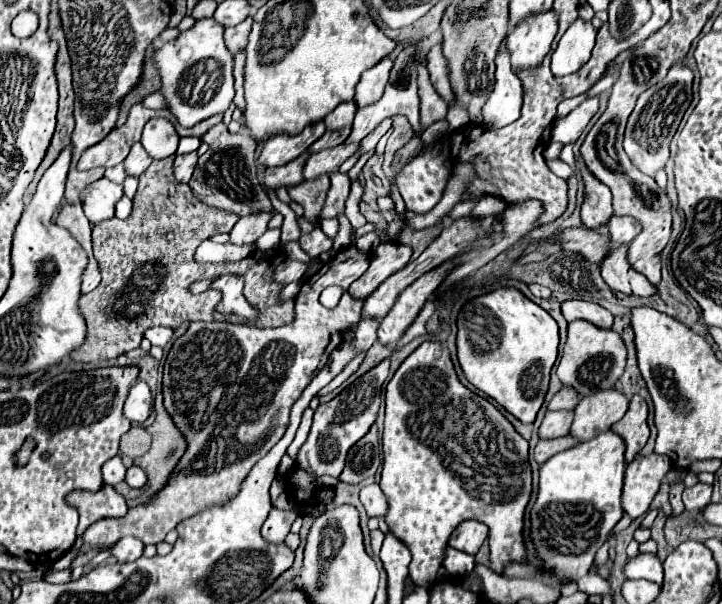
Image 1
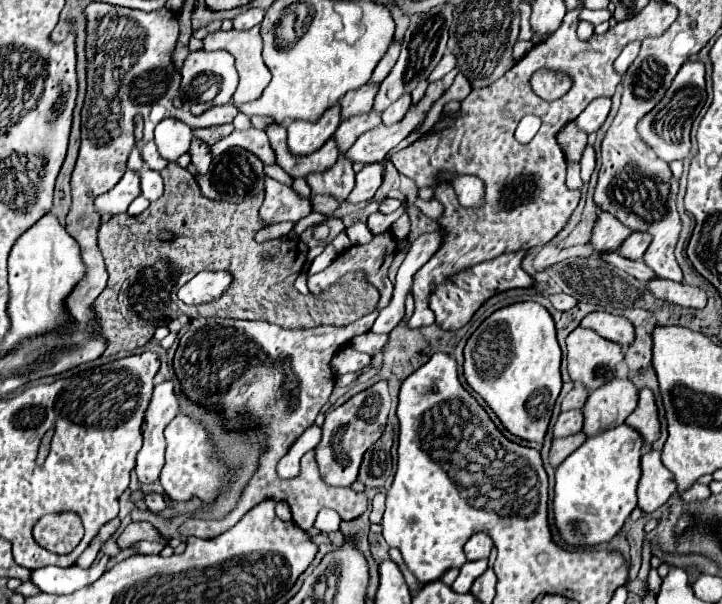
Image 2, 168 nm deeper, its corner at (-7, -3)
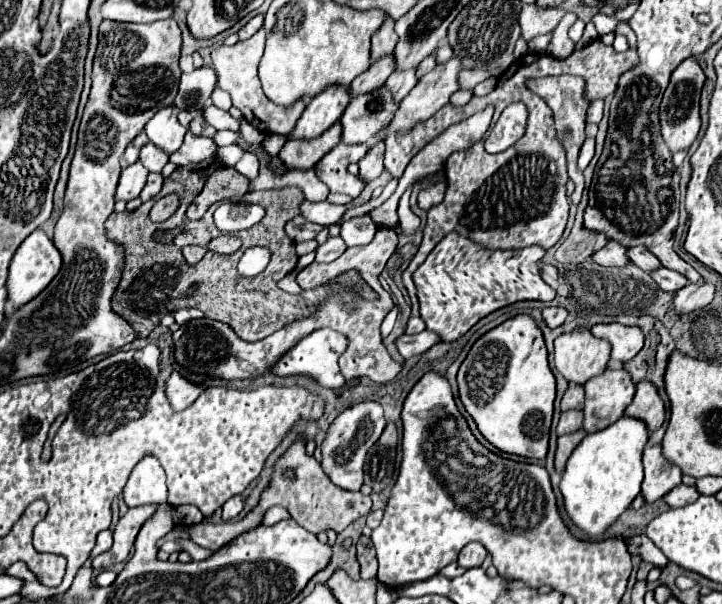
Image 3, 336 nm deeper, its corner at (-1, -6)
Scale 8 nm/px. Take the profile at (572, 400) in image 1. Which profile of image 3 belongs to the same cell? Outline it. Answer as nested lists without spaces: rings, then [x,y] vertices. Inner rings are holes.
[[[570,385],[562,397],[562,411],[568,409],[582,409],[584,405],[584,387],[582,385]]]

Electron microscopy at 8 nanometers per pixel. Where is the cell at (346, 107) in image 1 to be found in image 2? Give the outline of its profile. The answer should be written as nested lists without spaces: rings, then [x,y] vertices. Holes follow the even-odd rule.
[[[364,84],[362,88],[348,92],[338,104],[340,106],[340,118],[344,120],[344,118],[352,118],[356,114],[366,114],[368,110],[372,110],[376,90],[378,90],[378,86]]]

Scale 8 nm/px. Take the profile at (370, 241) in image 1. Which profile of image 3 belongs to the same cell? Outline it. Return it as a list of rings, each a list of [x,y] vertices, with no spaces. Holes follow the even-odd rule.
[[[364,215],[364,217],[354,217],[344,221],[340,235],[348,247],[354,247],[354,245],[370,243],[376,231],[378,231],[378,225],[372,221],[372,217]]]

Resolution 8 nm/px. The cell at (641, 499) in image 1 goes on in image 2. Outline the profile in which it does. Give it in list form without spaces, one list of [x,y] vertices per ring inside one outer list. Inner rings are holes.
[[[650,450],[642,456],[642,478],[638,482],[638,506],[644,514],[660,508],[674,492],[674,474],[662,464],[660,452]]]

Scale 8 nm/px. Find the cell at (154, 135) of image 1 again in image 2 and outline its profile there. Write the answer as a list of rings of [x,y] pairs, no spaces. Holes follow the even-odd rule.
[[[164,118],[154,130],[154,142],[158,146],[158,152],[168,162],[178,160],[190,148],[192,138],[192,130],[176,118]]]

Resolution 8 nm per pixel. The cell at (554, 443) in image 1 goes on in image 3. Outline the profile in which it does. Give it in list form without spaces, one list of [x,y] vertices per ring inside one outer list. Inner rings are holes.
[[[580,429],[576,433],[568,433],[568,435],[562,435],[558,437],[558,449],[556,449],[556,471],[562,475],[564,473],[564,467],[566,467],[566,461],[568,457],[572,455],[572,451],[576,449],[576,445],[586,437],[586,431]]]

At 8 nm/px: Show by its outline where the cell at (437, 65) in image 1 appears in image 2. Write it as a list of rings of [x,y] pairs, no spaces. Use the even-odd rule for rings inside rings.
[[[454,68],[448,72],[442,80],[432,82],[426,90],[426,96],[416,104],[416,108],[410,108],[408,114],[394,126],[384,126],[380,124],[376,130],[370,130],[362,134],[342,156],[346,156],[350,162],[362,162],[362,164],[372,164],[380,162],[398,142],[402,142],[422,120],[422,114],[430,110],[432,102],[444,94],[444,90],[452,84],[460,70]]]

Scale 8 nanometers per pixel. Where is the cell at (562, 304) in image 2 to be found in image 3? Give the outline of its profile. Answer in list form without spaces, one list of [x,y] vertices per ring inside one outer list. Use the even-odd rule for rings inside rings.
[[[546,307],[546,309],[542,309],[542,317],[544,317],[546,325],[550,329],[554,329],[554,327],[560,327],[566,321],[568,311],[564,311],[562,307]]]

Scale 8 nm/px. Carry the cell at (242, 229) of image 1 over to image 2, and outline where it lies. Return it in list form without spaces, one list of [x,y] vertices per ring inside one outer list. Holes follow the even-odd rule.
[[[266,178],[266,196],[264,204],[260,208],[260,220],[270,226],[276,222],[298,222],[300,218],[308,216],[312,212],[310,198],[300,198],[292,188]]]

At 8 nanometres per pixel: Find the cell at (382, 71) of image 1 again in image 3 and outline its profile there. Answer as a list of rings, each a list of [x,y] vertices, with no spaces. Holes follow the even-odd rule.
[[[386,19],[378,33],[372,37],[372,59],[380,59],[382,55],[390,55],[394,51],[394,45],[398,41],[398,35],[394,31],[394,19]]]

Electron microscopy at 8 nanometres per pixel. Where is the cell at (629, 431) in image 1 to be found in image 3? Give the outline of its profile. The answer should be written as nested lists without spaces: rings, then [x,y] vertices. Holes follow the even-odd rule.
[[[640,381],[636,385],[634,401],[628,405],[624,415],[638,417],[648,425],[650,433],[656,431],[666,419],[666,407],[664,407],[662,397],[658,395],[656,385],[652,385],[650,381]]]

